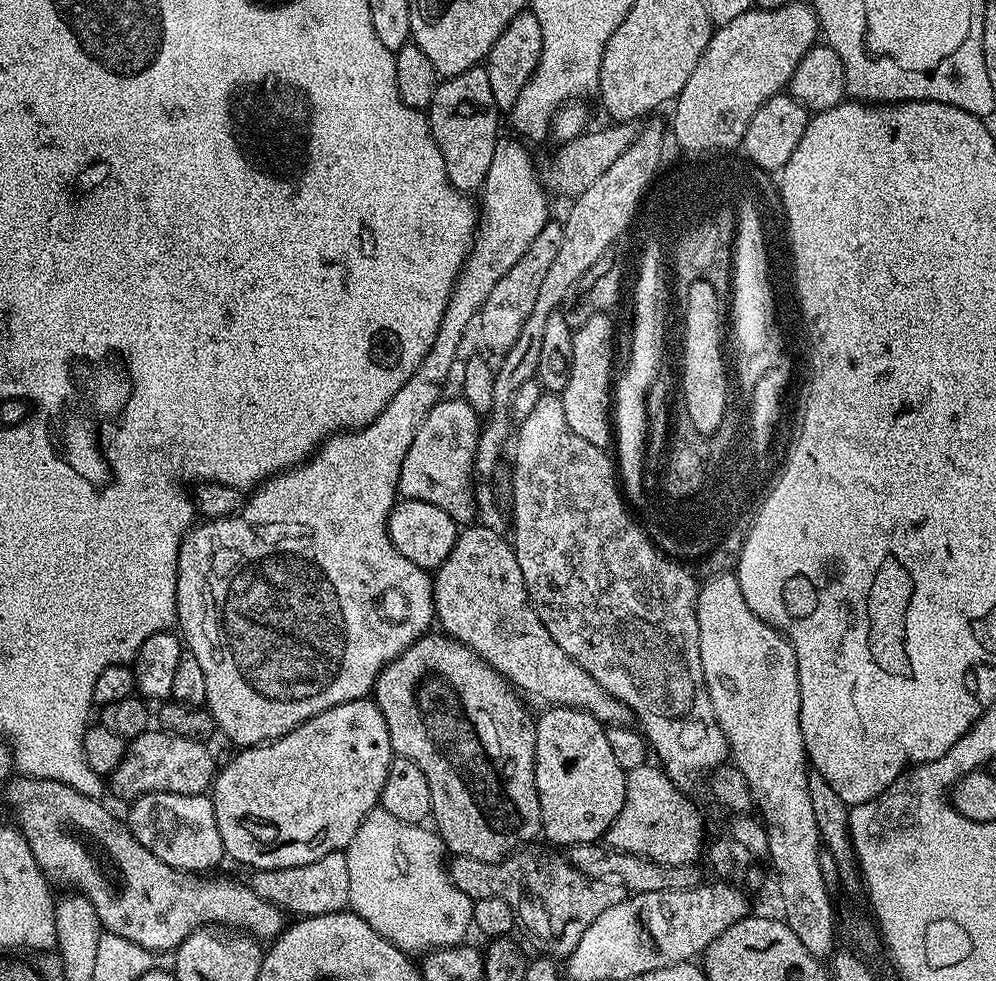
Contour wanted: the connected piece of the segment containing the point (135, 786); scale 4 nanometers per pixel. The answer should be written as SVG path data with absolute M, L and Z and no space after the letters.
M149 730L127 741L122 762L118 762L118 770L111 774L110 792L125 802L151 792L198 796L211 789L217 771L218 763L210 756L205 741Z

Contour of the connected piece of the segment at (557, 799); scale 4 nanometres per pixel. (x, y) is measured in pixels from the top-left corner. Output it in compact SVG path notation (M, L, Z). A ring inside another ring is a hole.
M552 706L544 711L548 712L542 713L536 720L536 789L538 790L540 826L543 839L553 840L553 842L548 842L551 842L553 845L564 844L563 846L591 844L599 841L604 833L608 831L608 827L614 822L614 818L618 818L618 810L622 810L622 802L626 802L626 773L622 770L622 766L618 766L618 762L614 762L614 754L610 750L610 742L606 742L605 725L600 724L598 718L594 718L577 708Z

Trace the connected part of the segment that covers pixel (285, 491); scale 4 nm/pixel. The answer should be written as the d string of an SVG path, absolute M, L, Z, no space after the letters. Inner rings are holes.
M507 134L501 135L494 146L494 155L490 157L490 170L486 174L482 191L479 193L478 204L478 227L476 229L476 239L472 242L472 248L468 251L468 256L464 259L464 269L460 272L456 285L452 288L452 293L448 299L446 310L442 314L442 322L438 334L434 338L434 346L426 354L422 366L402 382L402 390L394 394L394 398L370 422L365 428L357 428L347 432L338 432L334 436L328 437L315 452L309 455L303 464L298 464L286 472L280 472L276 476L270 476L263 481L245 499L240 511L232 516L218 518L217 520L204 520L188 529L184 540L178 550L178 578L176 579L176 619L178 621L178 632L186 645L187 651L198 658L202 666L202 675L206 677L206 707L216 720L217 729L220 729L233 740L236 746L241 749L251 748L257 744L266 744L285 736L287 732L292 732L300 724L306 723L310 718L322 714L339 704L345 704L351 700L365 699L375 689L376 679L380 677L380 671L393 660L398 658L408 649L418 637L425 635L429 631L428 627L433 627L436 611L434 610L434 598L432 597L432 576L425 569L414 566L410 558L402 558L390 542L388 533L388 519L390 510L395 506L400 487L398 478L400 477L400 467L402 458L406 458L406 450L410 450L410 442L414 442L414 434L422 430L422 422L426 422L426 414L434 410L434 406L442 399L440 387L448 380L448 375L452 372L452 367L456 364L456 355L460 352L460 347L464 344L464 331L468 327L473 327L474 321L480 315L480 308L490 298L490 290L494 290L498 278L526 254L530 242L538 235L538 230L542 226L550 223L548 216L549 193L546 191L539 175L537 165L532 165L532 156L524 149L525 141L511 140Z

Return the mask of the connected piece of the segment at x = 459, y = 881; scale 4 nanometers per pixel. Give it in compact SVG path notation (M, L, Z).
M525 846L496 864L456 856L453 864L451 861L447 865L448 875L454 886L474 902L482 898L502 898L502 902L514 910L521 929L524 927L534 939L553 948L557 957L564 958L578 946L582 934L586 934L586 926L590 926L602 910L610 910L610 906L622 902L626 890L611 880L595 880L582 874L582 870L568 861L567 855L560 853L559 856L551 852L556 851L551 847L536 847Z

